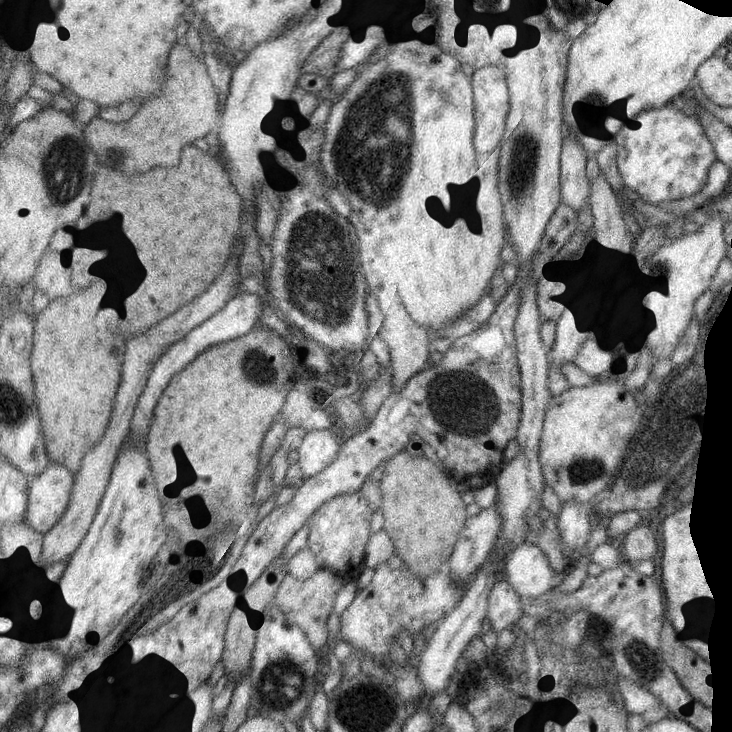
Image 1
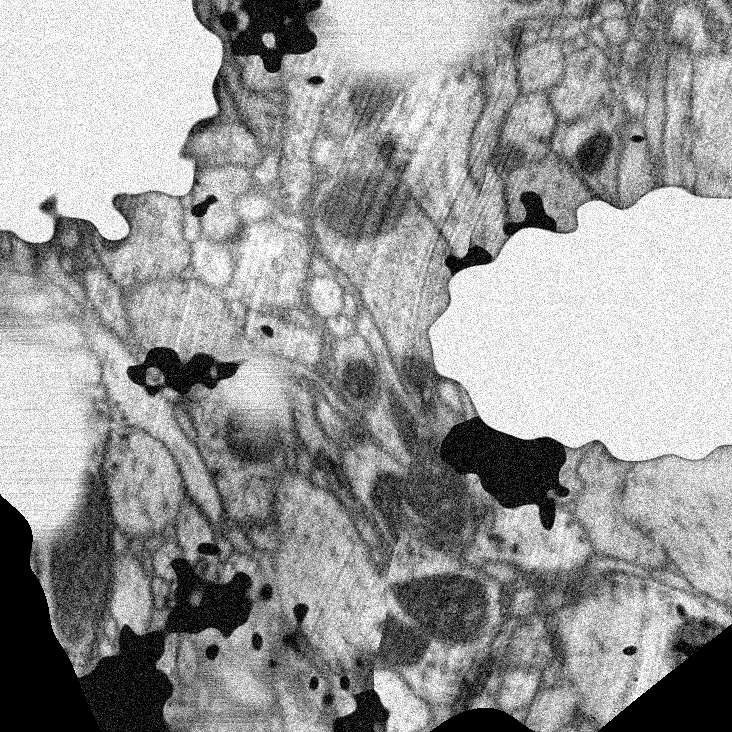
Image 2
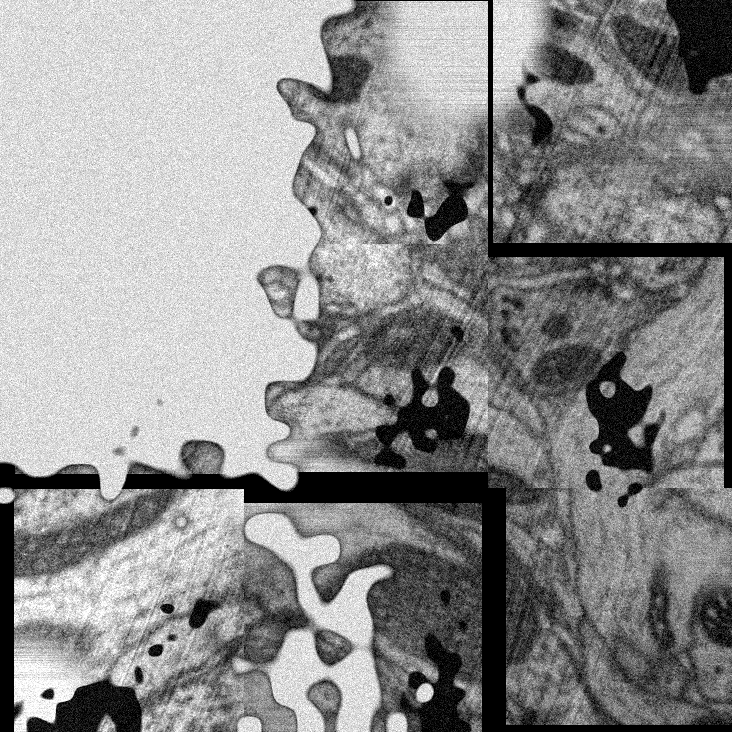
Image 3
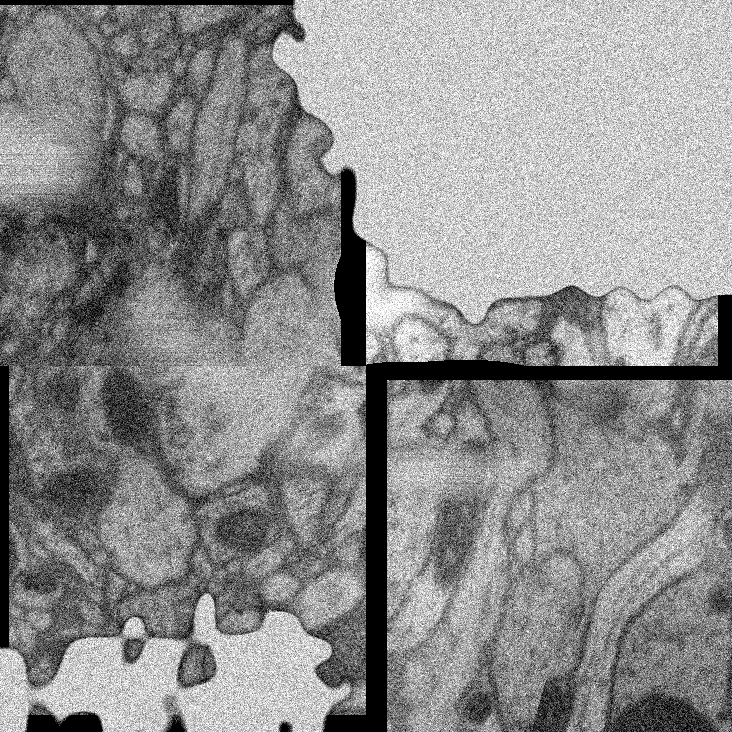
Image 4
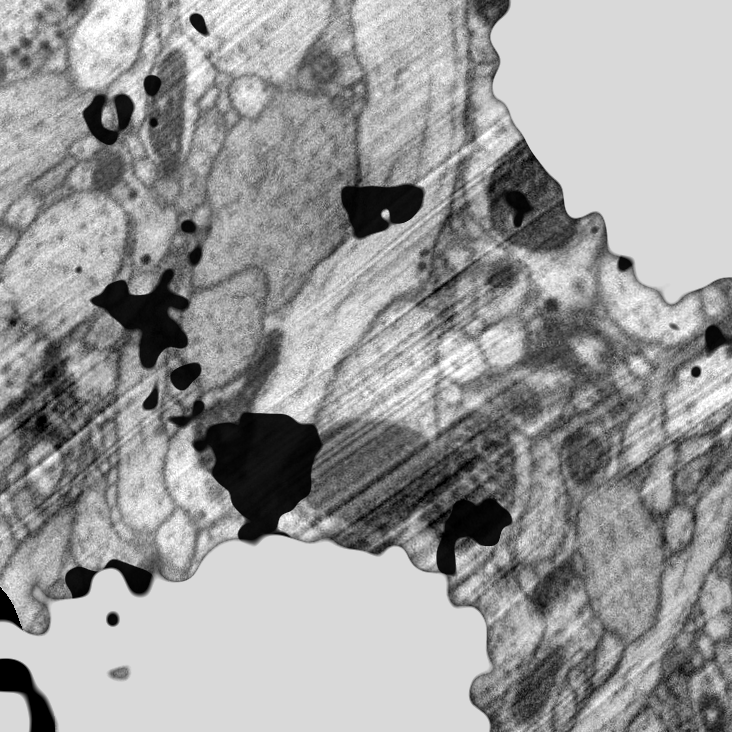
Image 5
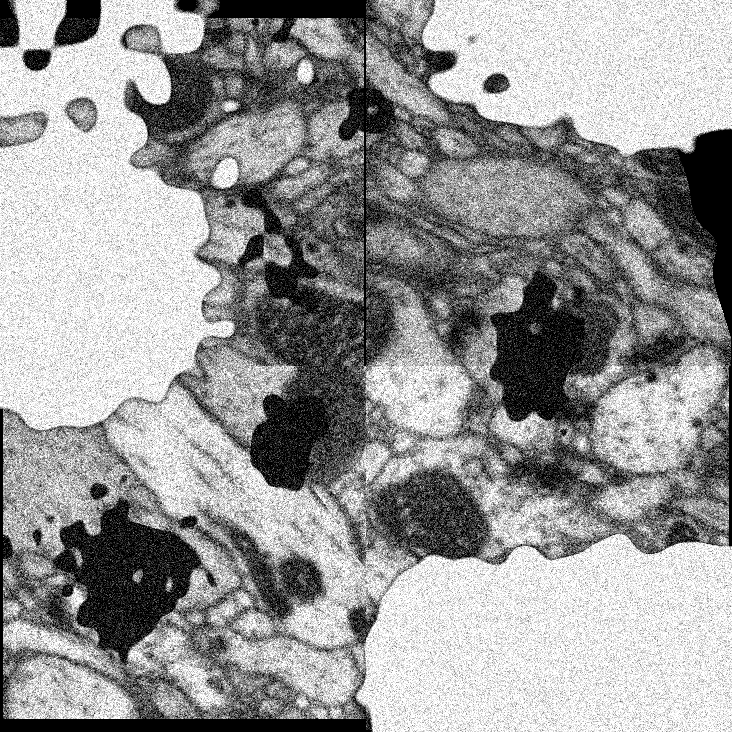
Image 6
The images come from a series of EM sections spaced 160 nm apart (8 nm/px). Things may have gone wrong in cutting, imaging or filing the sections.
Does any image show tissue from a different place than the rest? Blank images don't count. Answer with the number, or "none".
3

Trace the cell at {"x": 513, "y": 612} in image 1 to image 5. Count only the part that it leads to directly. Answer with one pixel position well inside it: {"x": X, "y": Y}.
{"x": 717, "y": 598}

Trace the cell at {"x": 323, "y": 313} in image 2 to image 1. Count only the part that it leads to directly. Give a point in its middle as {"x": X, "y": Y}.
{"x": 318, "y": 449}

